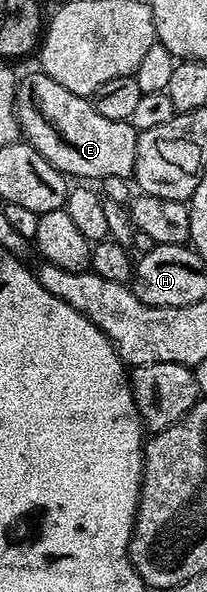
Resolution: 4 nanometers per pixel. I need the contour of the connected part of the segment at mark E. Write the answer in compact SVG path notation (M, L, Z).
M39 69L33 71L33 75L19 80L16 89L16 119L26 142L66 177L77 175L80 181L99 181L106 177L131 180L138 134L131 122L102 117L91 98L70 93L70 89L58 85L58 81Z

